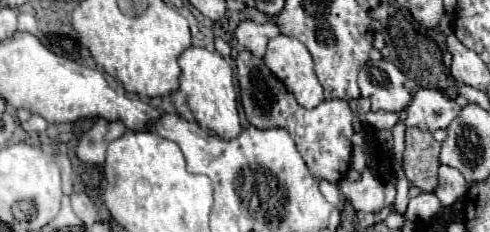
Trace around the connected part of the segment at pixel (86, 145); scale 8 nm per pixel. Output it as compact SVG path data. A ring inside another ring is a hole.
M96 120L94 126L80 138L76 156L86 164L104 164L106 146L120 138L126 132L126 126L122 122L108 122L108 120Z

